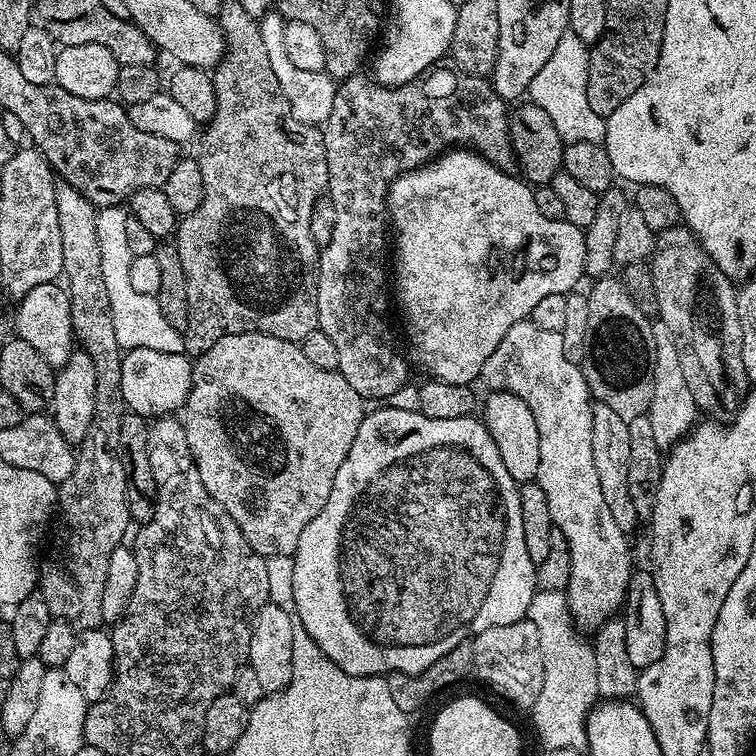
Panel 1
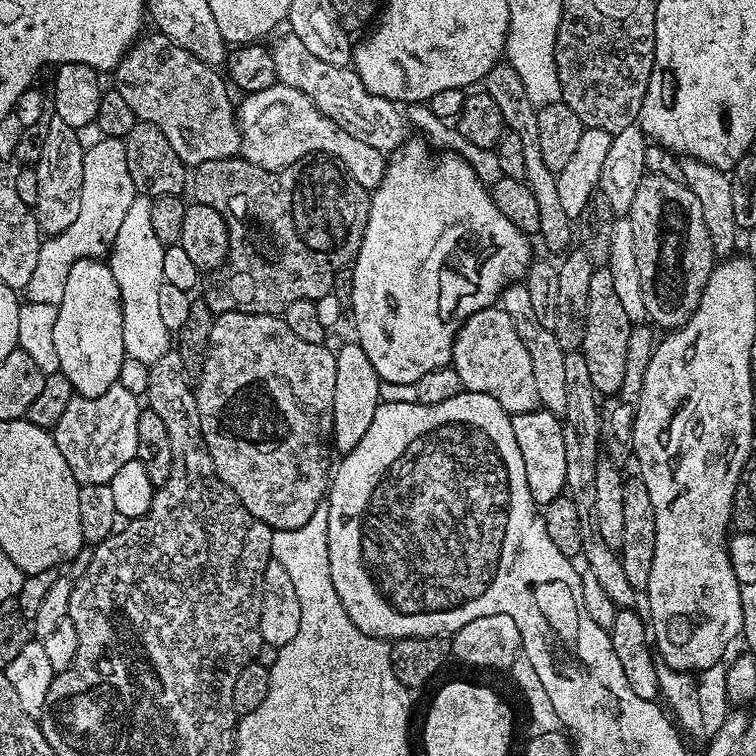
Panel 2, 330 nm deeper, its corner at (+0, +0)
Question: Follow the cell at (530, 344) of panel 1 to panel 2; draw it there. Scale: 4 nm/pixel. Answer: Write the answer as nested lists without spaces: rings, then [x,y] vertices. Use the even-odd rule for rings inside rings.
[[[499,306],[483,308],[478,314],[472,314],[466,318],[466,322],[458,330],[456,341],[452,347],[452,363],[454,370],[458,370],[458,378],[462,378],[462,389],[466,392],[477,392],[478,394],[490,394],[498,406],[502,406],[509,412],[529,412],[540,407],[538,389],[534,382],[534,369],[530,362],[530,350],[522,346],[522,338],[518,338],[518,330],[514,330],[514,322],[510,314],[506,314]]]

